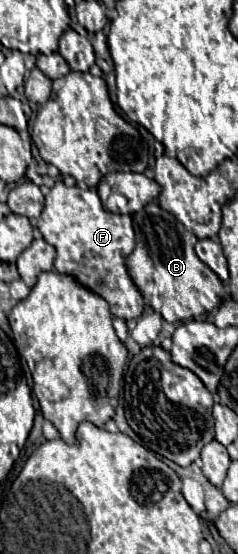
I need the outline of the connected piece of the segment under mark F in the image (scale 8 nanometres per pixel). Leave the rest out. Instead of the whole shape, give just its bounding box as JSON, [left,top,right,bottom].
[38,181,144,319]

